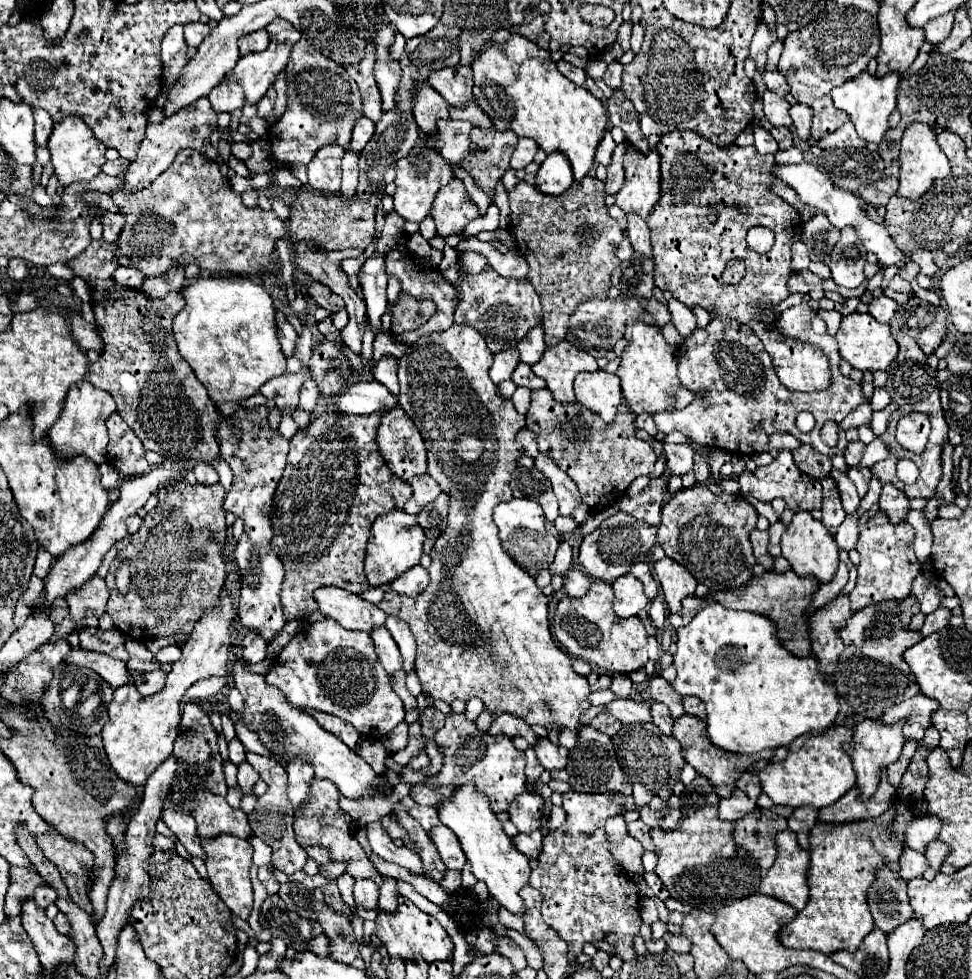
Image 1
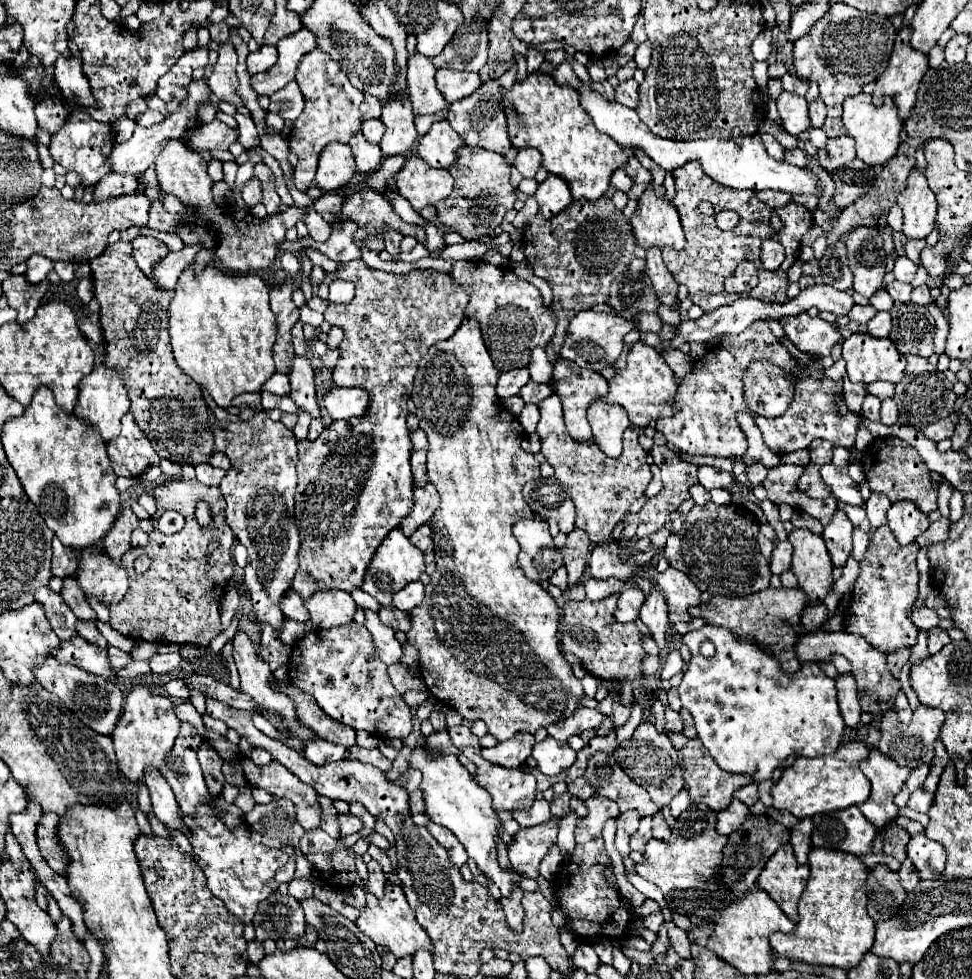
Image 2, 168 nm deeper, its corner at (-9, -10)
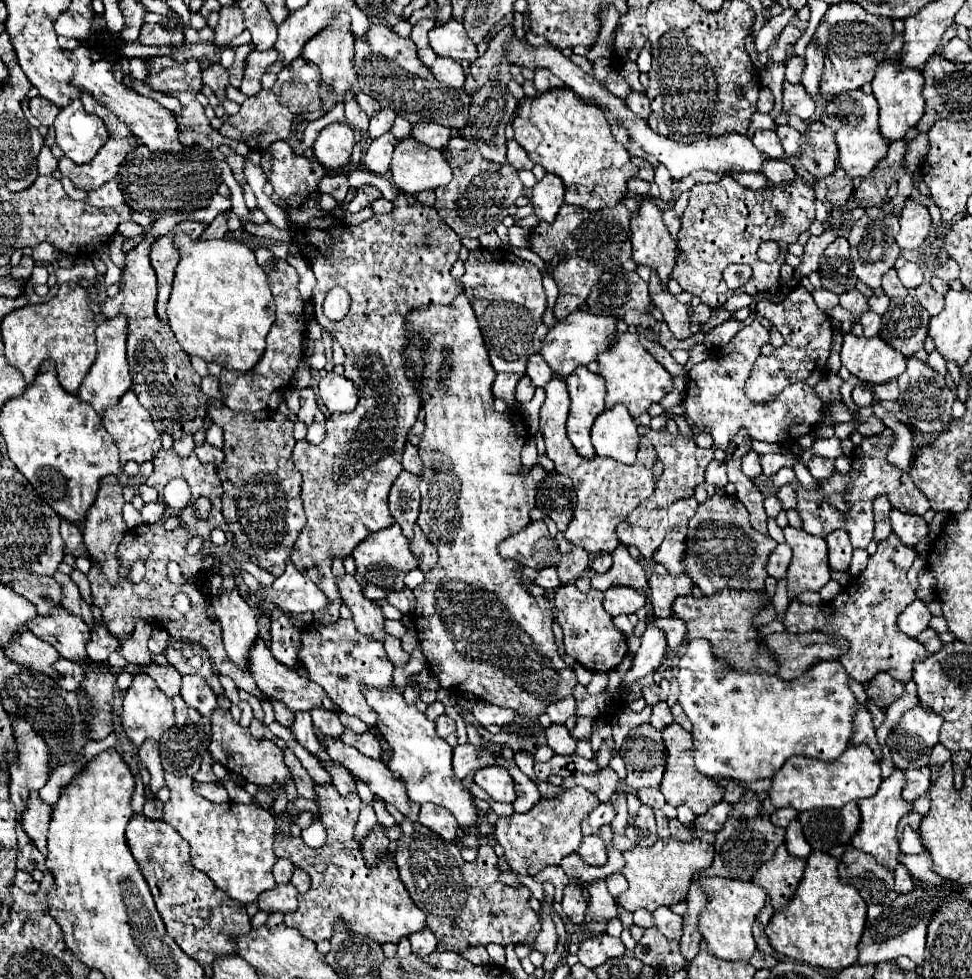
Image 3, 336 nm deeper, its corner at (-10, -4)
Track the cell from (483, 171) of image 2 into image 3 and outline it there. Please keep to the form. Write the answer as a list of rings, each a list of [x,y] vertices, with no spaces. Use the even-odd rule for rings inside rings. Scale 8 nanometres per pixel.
[[[457,131],[451,133],[449,143],[443,147],[443,157],[453,169],[453,179],[435,191],[435,209],[441,219],[459,237],[479,237],[495,231],[495,227],[507,217],[507,209],[523,193],[523,183],[517,177],[517,169],[513,169],[509,163],[501,165],[487,161],[479,149],[471,141],[463,139]]]

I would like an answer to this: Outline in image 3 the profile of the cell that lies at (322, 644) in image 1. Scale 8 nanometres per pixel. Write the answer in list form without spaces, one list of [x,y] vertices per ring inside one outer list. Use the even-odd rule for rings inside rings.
[[[339,619],[333,625],[321,625],[321,623],[311,623],[303,629],[301,633],[301,653],[299,653],[299,663],[303,663],[309,671],[309,679],[319,683],[331,701],[339,705],[345,713],[359,717],[367,725],[377,723],[377,715],[373,709],[365,705],[365,697],[361,693],[361,683],[369,687],[379,687],[385,689],[385,685],[391,685],[391,673],[393,673],[393,663],[389,661],[383,643],[369,639],[361,635],[351,619]]]

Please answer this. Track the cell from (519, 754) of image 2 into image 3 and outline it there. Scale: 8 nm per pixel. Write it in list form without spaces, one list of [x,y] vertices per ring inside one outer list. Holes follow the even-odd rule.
[[[457,745],[453,749],[453,771],[455,771],[457,779],[465,779],[469,775],[469,771],[475,771],[485,765],[493,765],[495,761],[497,761],[497,757],[493,753],[489,753],[487,749],[483,749],[483,753],[473,749],[473,745]]]

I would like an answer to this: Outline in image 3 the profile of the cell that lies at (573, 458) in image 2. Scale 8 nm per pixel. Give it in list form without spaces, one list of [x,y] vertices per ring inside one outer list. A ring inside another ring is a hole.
[[[553,377],[545,385],[547,399],[541,407],[541,435],[545,439],[547,457],[555,463],[555,471],[567,475],[577,491],[577,505],[575,515],[569,527],[565,529],[565,541],[573,547],[587,551],[589,555],[597,553],[611,553],[617,545],[617,525],[635,509],[643,499],[647,499],[655,491],[655,477],[653,477],[653,463],[657,461],[657,451],[649,443],[647,437],[641,437],[639,455],[635,465],[621,465],[607,457],[595,457],[593,461],[585,461],[569,443],[565,433],[567,413],[569,413],[569,391],[561,377]]]

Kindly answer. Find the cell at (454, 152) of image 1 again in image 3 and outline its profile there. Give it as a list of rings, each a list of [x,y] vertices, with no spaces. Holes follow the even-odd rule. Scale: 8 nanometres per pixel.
[[[415,123],[411,129],[411,137],[425,145],[433,145],[435,149],[443,149],[445,141],[449,141],[451,137],[451,129],[445,129],[437,123]]]

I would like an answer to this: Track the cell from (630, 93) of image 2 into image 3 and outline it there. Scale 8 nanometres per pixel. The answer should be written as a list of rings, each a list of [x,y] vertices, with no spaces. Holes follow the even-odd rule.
[[[631,93],[629,97],[627,97],[627,107],[633,111],[633,113],[637,113],[639,117],[643,117],[643,119],[647,119],[649,115],[651,115],[651,105],[649,105],[649,99],[647,99],[647,95],[641,95],[641,93]]]

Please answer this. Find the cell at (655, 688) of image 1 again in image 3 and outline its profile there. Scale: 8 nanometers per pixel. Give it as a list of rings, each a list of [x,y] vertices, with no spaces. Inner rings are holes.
[[[657,703],[653,707],[653,715],[651,715],[651,725],[657,729],[657,731],[663,731],[667,725],[671,725],[673,717],[671,717],[671,711],[669,711],[669,705],[667,703]]]

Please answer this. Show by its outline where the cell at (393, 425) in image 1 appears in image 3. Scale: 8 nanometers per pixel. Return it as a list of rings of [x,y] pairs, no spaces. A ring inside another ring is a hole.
[[[411,443],[405,445],[405,453],[403,453],[403,469],[409,471],[409,473],[413,473],[413,475],[421,475],[423,465],[421,465],[421,459],[419,459],[417,445],[411,445]]]

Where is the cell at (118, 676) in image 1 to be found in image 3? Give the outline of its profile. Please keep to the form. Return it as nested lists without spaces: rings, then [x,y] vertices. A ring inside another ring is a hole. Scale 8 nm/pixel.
[[[55,607],[47,617],[39,615],[27,625],[33,635],[51,643],[61,657],[77,661],[87,655],[85,643],[89,639],[89,627],[81,617],[65,607]]]

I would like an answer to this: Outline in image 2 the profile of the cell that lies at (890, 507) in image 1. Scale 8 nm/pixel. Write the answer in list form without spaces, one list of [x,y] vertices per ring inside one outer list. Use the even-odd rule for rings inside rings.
[[[898,501],[888,509],[888,527],[896,535],[900,545],[912,543],[926,527],[930,525],[930,519],[924,511],[920,511],[910,501]]]

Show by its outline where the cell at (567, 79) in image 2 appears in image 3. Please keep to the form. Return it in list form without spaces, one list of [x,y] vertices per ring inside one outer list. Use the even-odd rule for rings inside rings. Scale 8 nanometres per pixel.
[[[537,69],[535,71],[535,77],[533,77],[533,85],[535,85],[535,89],[537,89],[537,93],[541,95],[541,93],[547,93],[547,91],[551,91],[551,73],[549,71],[545,71],[545,69]]]

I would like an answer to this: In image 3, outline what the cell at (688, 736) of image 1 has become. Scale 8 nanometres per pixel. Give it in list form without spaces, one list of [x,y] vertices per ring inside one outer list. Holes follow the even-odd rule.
[[[671,723],[669,727],[663,729],[663,743],[667,749],[665,773],[661,779],[661,793],[665,795],[665,801],[673,807],[687,805],[695,815],[705,815],[713,805],[721,801],[721,789],[717,789],[715,779],[697,773],[697,769],[693,767],[693,739],[683,727]]]

